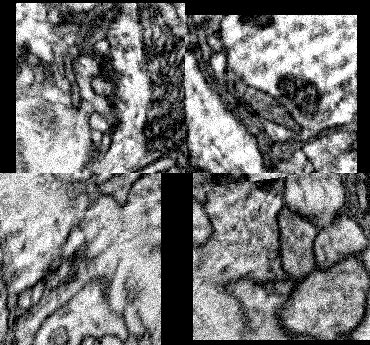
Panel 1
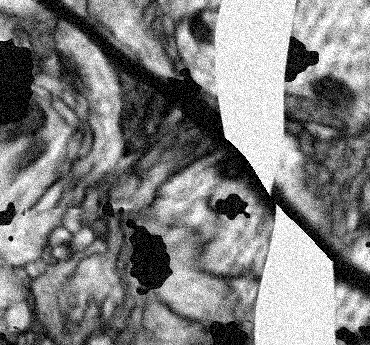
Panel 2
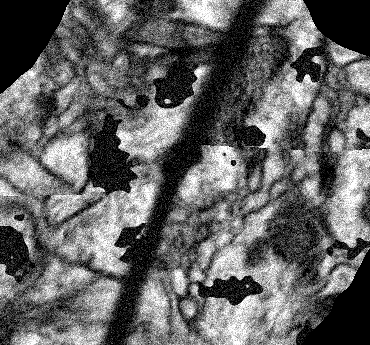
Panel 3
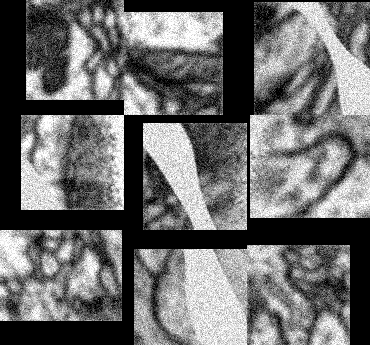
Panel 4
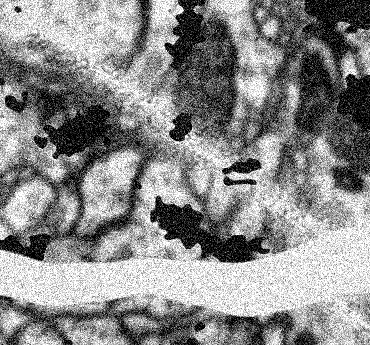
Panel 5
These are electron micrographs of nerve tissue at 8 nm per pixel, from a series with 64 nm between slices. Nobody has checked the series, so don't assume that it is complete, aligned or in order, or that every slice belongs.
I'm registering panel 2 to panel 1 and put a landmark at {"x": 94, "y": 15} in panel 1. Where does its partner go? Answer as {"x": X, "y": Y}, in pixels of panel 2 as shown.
{"x": 47, "y": 21}

